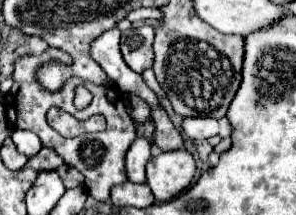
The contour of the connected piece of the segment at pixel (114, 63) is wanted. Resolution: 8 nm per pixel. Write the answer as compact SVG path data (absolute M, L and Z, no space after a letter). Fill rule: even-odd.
M111 29L109 33L103 33L101 37L97 37L97 41L93 41L91 45L91 53L95 61L101 65L101 69L105 69L113 85L119 87L123 93L139 95L149 107L161 105L157 95L143 83L141 75L129 69L129 65L123 61L119 51L119 41L121 41L119 29Z

